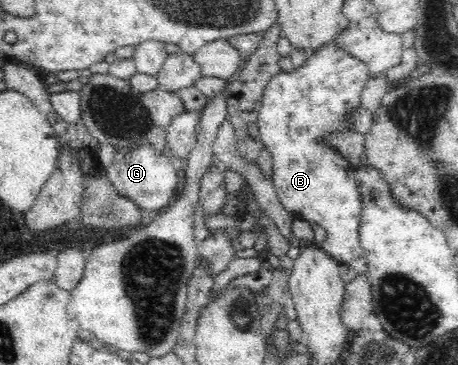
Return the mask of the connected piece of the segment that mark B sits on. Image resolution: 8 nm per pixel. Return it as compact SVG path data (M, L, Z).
M330 42L308 55L308 59L298 69L280 70L270 79L264 90L258 115L260 137L264 147L268 148L272 155L271 178L282 206L290 215L322 227L327 233L320 247L335 261L346 265L364 255L360 246L362 198L355 180L355 167L346 161L337 149L320 139L330 132L354 132L347 127L347 119L351 111L361 105L360 95L368 79L369 69L366 64L344 51L335 42Z

